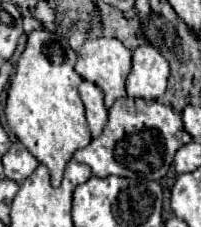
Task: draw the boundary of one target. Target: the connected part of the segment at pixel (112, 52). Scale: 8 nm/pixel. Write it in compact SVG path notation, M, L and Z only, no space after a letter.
M85 39L77 53L75 71L99 85L105 93L105 107L109 109L117 97L125 95L125 79L131 71L131 51L117 39Z

